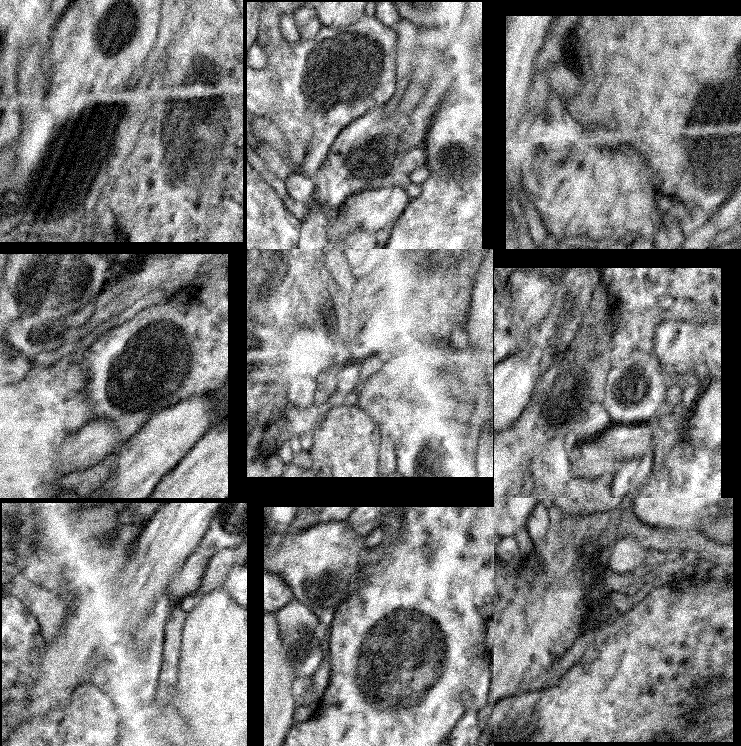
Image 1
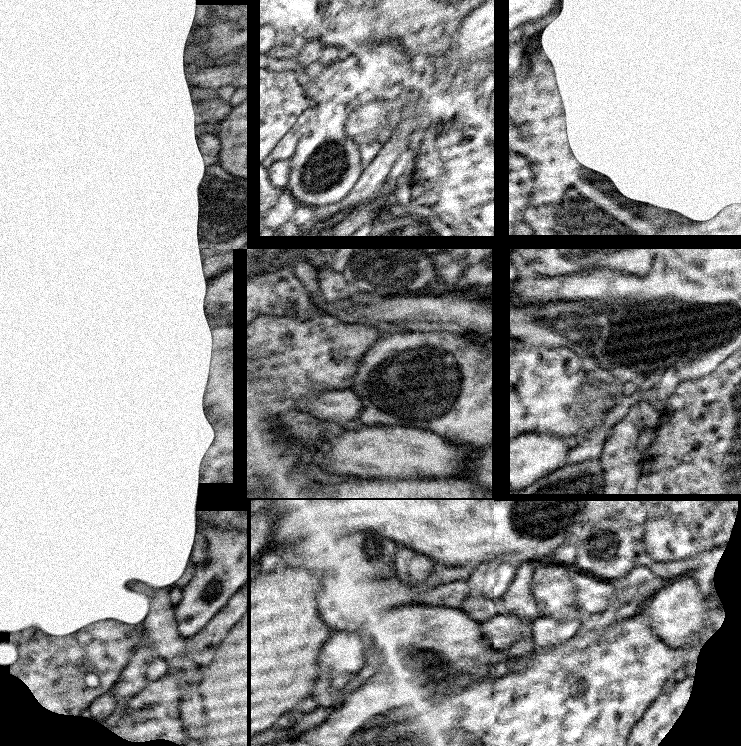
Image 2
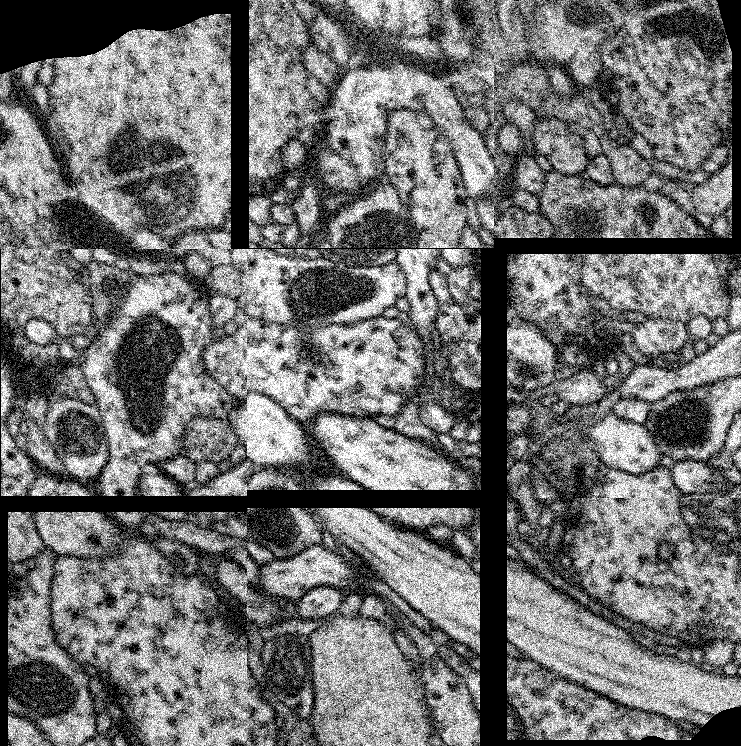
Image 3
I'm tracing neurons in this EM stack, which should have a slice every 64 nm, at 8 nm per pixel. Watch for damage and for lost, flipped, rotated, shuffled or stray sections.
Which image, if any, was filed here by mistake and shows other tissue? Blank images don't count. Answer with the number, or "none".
none

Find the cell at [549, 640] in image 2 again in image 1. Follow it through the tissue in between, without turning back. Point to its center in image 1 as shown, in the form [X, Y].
[631, 476]

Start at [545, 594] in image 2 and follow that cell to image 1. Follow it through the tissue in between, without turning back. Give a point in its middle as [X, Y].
[595, 460]

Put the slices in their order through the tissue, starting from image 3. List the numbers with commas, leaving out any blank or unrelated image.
3, 1, 2

